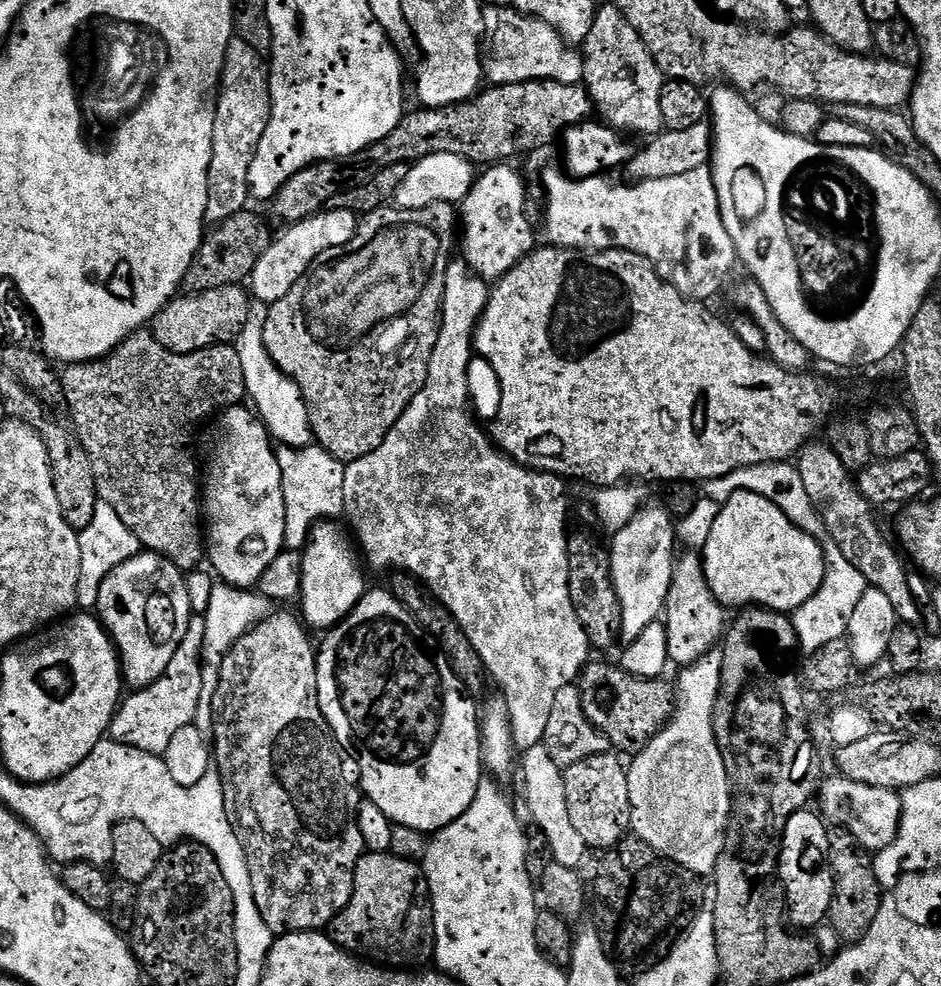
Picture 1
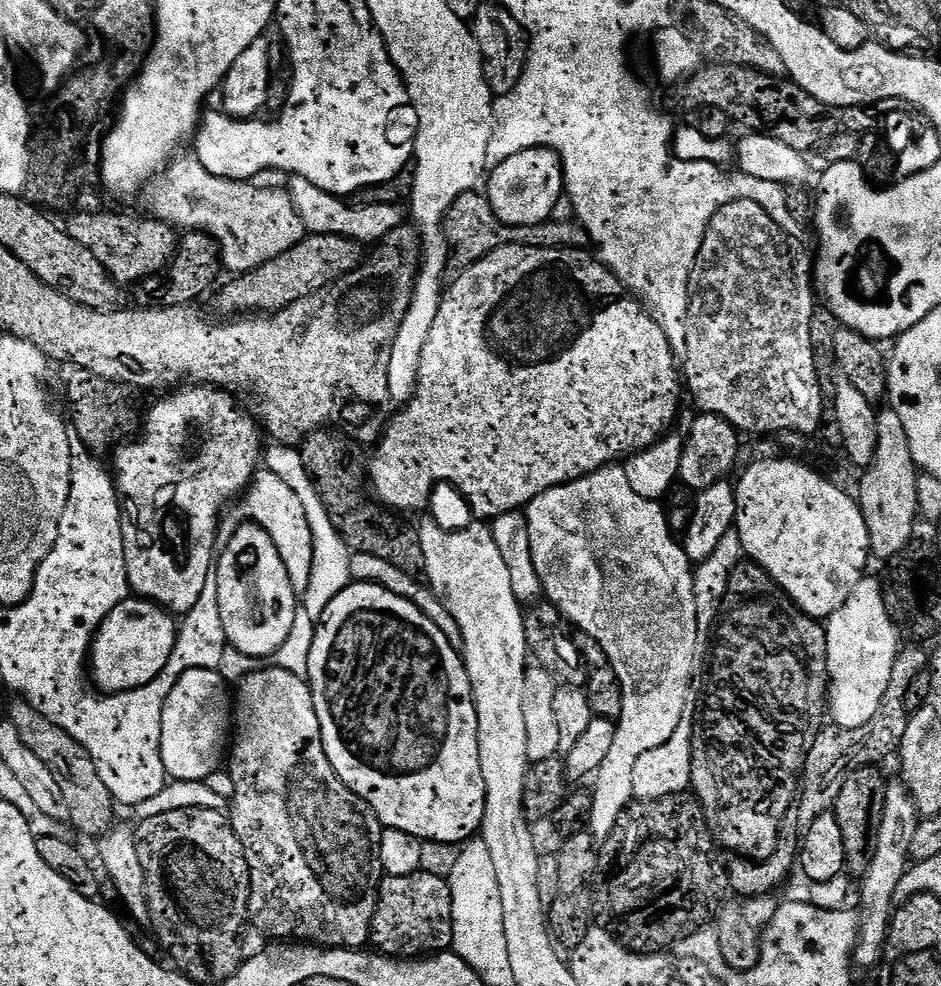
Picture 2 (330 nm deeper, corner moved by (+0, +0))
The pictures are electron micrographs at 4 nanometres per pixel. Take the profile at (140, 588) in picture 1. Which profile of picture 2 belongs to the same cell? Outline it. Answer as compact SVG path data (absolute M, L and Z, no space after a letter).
M184 386L176 391L180 390L181 392L176 392L173 396L168 396L165 400L158 401L149 410L148 417L144 420L144 437L141 440L136 440L133 444L121 443L115 449L115 452L117 451L117 469L115 468L116 473L114 476L114 483L120 497L128 587L137 597L152 600L172 614L177 614L176 612L178 614L187 613L198 602L198 598L201 597L202 588L206 583L206 576L214 569L214 557L218 552L218 544L216 548L216 531L220 528L220 511L227 506L228 500L234 499L233 501L235 501L241 494L248 492L253 482L253 477L258 471L258 465L262 460L261 449L256 449L256 443L259 442L260 436L262 437L261 425L253 417L252 421L242 409L236 408L237 397L233 393L215 386Z

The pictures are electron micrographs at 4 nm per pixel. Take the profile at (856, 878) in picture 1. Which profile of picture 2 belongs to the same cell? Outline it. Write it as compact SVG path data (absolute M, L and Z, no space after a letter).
M876 766L854 770L846 782L842 782L842 790L836 799L834 811L838 826L842 829L842 842L846 845L844 867L847 875L852 878L862 878L866 870L870 870L870 862L878 846L878 830L882 826L882 810L886 806L888 789L888 780L880 770Z

